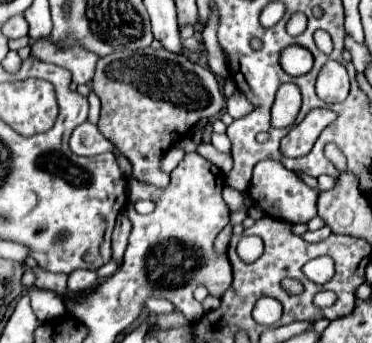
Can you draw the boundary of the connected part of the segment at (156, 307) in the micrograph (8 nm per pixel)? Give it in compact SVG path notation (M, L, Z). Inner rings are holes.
M148 299L146 307L150 309L152 315L164 315L164 313L172 313L176 311L176 307L172 303L168 303L166 299Z

